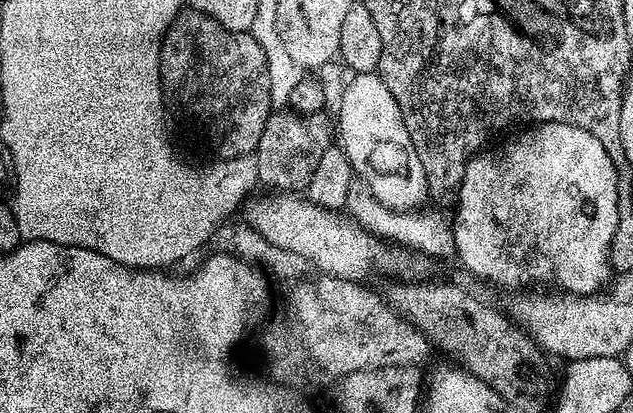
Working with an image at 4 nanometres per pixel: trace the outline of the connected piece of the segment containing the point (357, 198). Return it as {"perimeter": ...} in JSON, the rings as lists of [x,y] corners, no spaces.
{"perimeter":[[[355,182],[352,185],[345,208],[356,223],[384,241],[397,240],[415,252],[424,252],[425,255],[436,256],[439,260],[452,259],[455,256],[455,229],[450,219],[443,220],[439,224],[438,218],[431,212],[396,210],[392,205],[383,204],[377,198],[373,198],[371,191],[362,182]]]}

